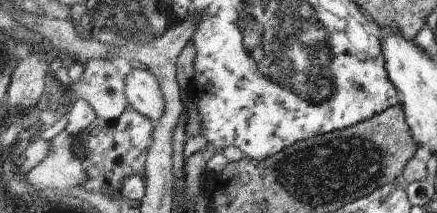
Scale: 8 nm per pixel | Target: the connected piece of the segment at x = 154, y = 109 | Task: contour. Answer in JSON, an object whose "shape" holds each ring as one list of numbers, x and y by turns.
{"shape":[[133,69,126,78,125,86,128,106,157,124,165,108,158,78,149,70]]}

